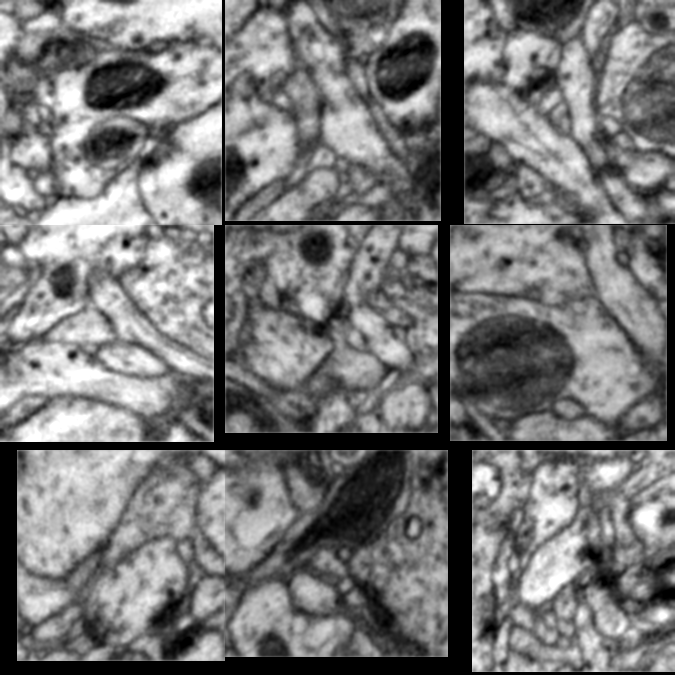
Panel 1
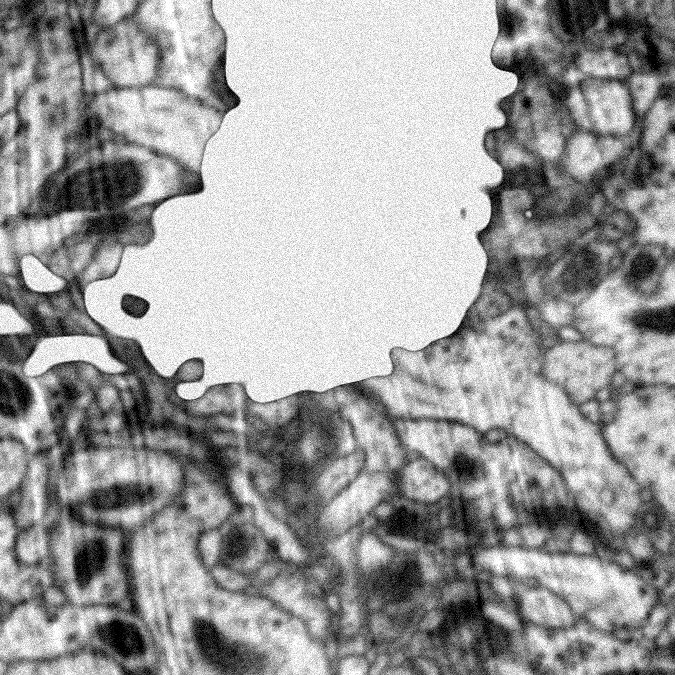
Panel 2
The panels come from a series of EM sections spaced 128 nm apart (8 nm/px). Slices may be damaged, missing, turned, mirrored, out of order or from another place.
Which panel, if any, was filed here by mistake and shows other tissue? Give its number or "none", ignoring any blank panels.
none

